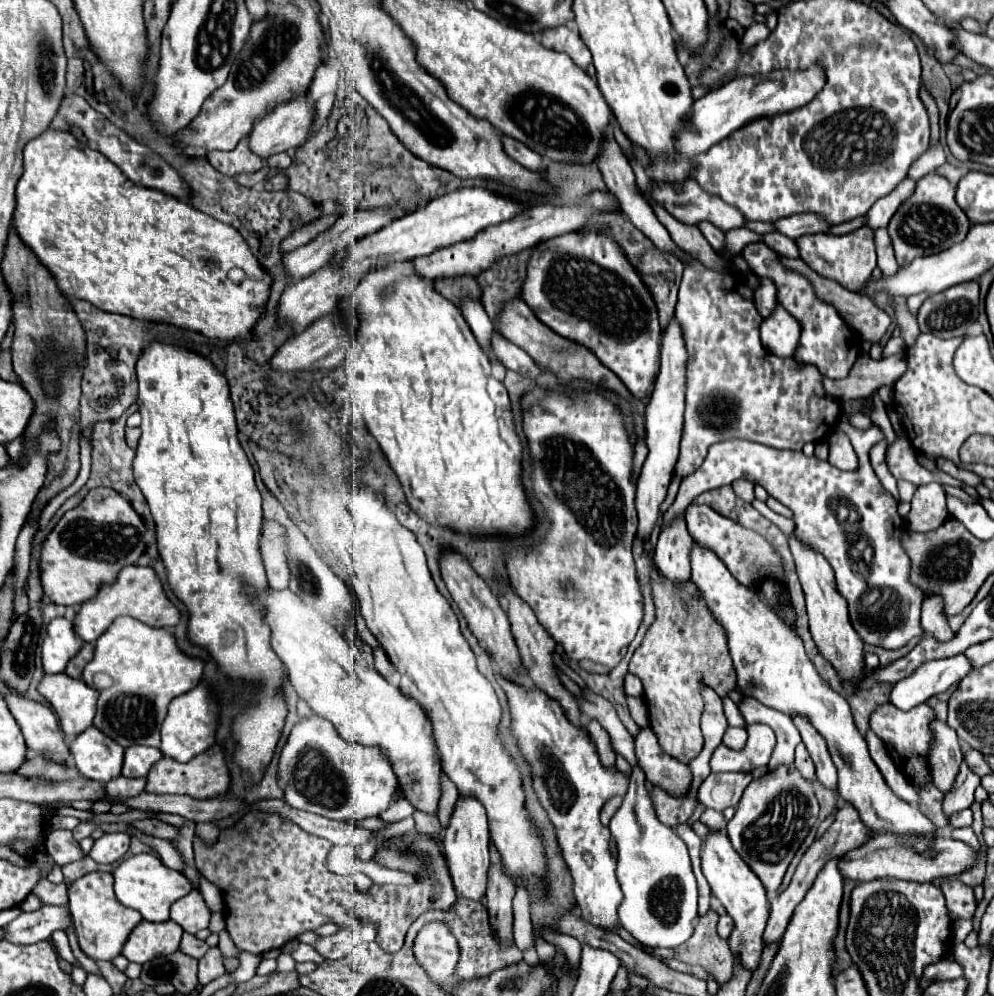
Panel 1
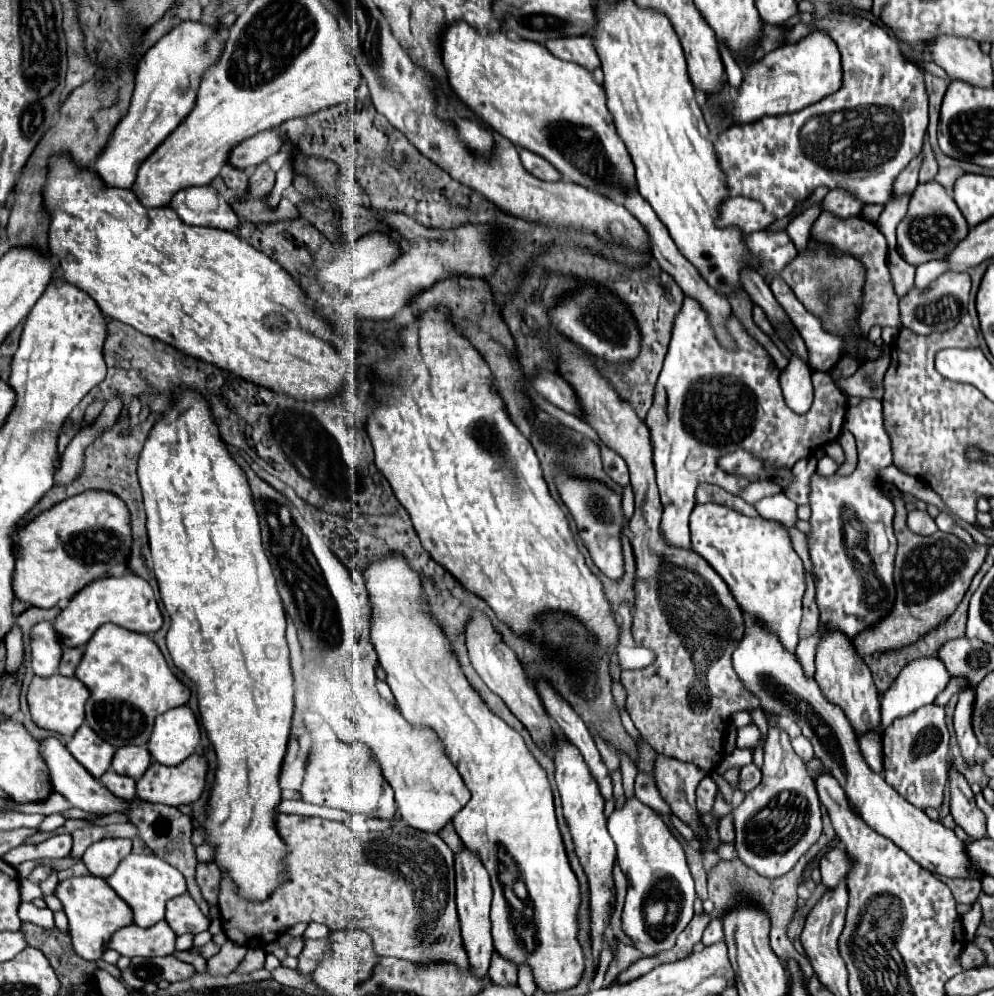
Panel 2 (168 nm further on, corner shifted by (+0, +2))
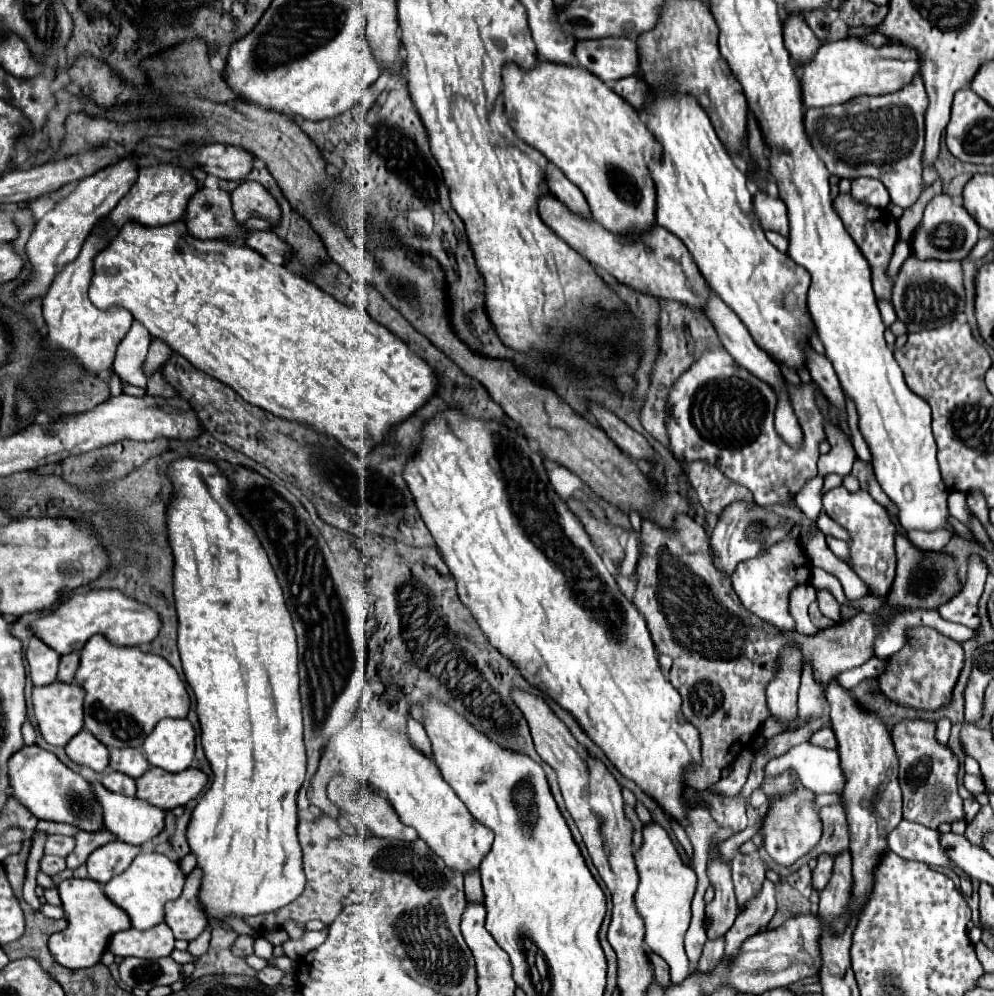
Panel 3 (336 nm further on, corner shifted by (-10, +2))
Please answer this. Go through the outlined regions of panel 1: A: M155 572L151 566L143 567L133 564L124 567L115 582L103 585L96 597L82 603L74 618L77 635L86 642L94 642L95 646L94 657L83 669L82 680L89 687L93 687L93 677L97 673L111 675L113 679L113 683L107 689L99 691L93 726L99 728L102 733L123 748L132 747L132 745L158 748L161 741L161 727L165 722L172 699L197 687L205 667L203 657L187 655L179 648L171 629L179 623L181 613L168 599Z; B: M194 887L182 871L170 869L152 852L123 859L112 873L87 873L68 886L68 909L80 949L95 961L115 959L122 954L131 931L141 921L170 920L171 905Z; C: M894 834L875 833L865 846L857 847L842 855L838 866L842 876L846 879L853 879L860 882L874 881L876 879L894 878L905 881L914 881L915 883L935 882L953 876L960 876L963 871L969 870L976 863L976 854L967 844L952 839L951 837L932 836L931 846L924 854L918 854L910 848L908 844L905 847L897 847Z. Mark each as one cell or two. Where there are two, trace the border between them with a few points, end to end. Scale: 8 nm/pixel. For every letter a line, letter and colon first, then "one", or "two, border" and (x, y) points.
A: two, border (170, 629), (167, 627), (150, 626), (136, 618), (122, 615), (118, 616), (95, 642)
B: two, border (112, 873), (113, 892), (116, 898), (122, 904), (136, 910), (144, 919)
C: one

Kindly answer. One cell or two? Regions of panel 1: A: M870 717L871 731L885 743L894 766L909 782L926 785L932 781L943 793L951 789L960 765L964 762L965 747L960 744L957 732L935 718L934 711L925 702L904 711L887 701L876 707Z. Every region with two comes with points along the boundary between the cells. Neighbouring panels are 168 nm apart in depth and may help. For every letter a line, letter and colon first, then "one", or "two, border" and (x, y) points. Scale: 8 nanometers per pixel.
A: two, border (934, 717), (928, 724), (931, 729), (931, 743), (927, 757), (931, 767), (931, 780)

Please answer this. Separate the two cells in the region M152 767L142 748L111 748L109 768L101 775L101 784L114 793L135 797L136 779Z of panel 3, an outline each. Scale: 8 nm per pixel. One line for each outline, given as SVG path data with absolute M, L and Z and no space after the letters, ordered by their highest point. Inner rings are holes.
M111 748L109 768L137 779L152 767L142 748Z
M108 768L108 771L101 775L101 784L114 793L125 794L127 797L136 796L136 780L120 773L120 771L113 771L113 769Z

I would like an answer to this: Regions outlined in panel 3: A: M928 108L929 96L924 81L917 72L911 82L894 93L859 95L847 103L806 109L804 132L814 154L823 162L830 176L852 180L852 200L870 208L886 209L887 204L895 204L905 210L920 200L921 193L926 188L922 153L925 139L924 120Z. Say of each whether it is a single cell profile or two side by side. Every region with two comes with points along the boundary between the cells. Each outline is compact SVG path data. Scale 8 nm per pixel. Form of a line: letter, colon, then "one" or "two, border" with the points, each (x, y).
A: two, border (852, 180), (861, 176), (877, 179), (888, 192), (890, 203)

